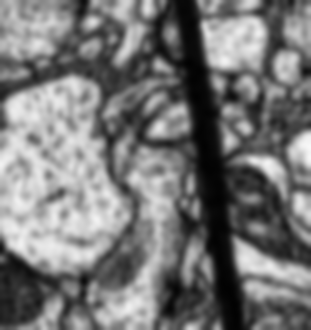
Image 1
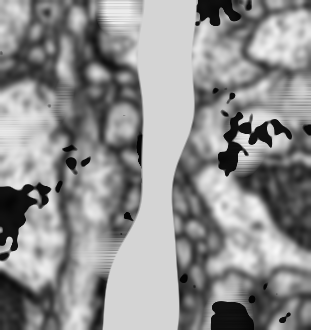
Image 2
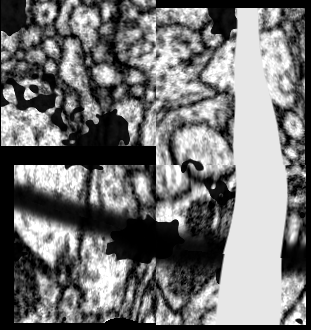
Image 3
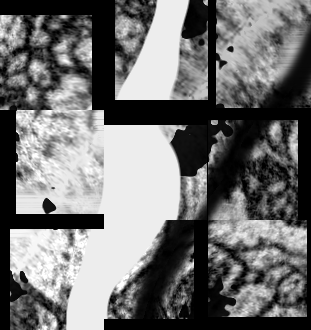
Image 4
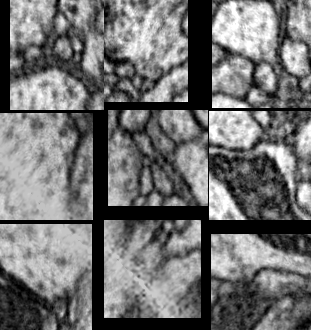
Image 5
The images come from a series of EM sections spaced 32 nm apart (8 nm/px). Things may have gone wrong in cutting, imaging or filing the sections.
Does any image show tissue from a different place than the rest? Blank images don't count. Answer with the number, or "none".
none

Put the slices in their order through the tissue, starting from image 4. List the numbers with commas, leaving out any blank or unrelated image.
4, 3, 2, 5, 1

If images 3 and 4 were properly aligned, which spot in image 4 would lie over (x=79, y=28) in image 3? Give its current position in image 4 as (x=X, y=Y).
(x=122, y=35)

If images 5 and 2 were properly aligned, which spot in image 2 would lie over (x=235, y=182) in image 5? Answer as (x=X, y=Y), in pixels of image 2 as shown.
(x=272, y=191)

